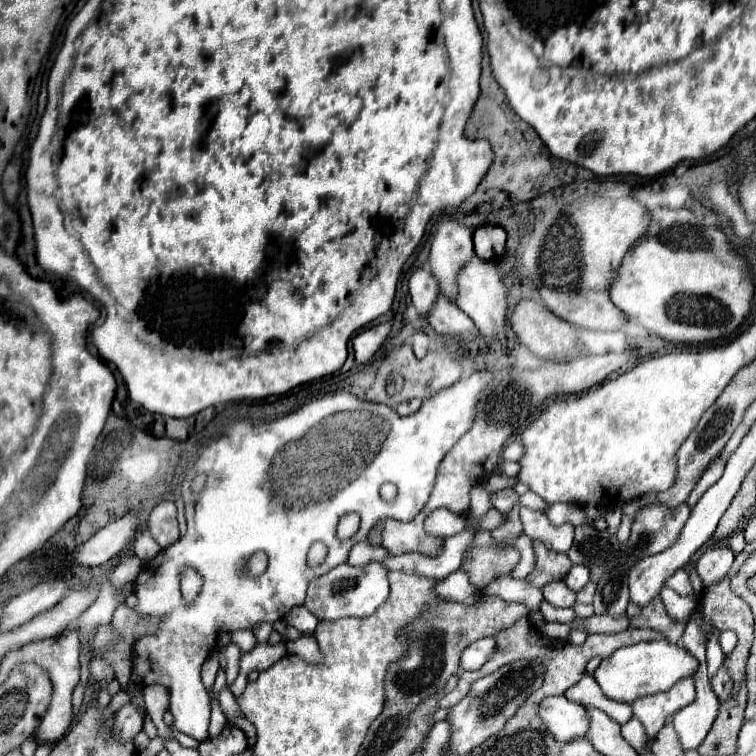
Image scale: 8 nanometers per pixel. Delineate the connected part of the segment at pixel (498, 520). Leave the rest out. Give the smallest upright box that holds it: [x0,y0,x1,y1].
[480,508,504,530]

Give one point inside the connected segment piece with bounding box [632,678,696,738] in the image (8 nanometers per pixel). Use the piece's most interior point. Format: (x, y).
(651, 710)

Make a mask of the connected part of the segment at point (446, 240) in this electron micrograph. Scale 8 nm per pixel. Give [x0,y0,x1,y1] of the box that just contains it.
[430,218,474,302]

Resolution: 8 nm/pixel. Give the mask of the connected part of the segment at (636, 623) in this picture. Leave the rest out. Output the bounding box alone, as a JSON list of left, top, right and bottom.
[630,596,684,644]

